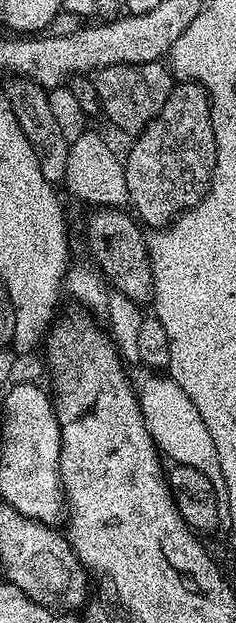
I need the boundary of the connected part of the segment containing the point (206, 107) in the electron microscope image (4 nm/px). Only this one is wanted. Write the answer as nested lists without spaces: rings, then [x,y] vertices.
[[[180,81],[172,89],[169,100],[165,100],[165,108],[157,112],[154,120],[139,131],[132,142],[135,143],[125,154],[123,167],[130,209],[144,227],[169,226],[190,210],[203,187],[211,184],[215,167],[211,95],[198,82]]]

